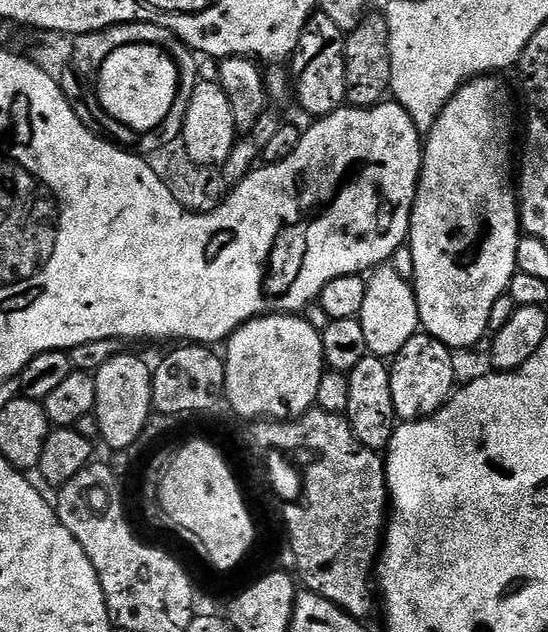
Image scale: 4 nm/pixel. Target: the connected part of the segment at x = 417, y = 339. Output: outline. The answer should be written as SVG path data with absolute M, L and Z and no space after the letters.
M426 332L413 334L407 344L403 344L403 348L396 351L394 358L397 359L391 362L390 380L398 419L429 418L452 399L458 385L457 366L453 363L453 357L454 351L447 344Z

